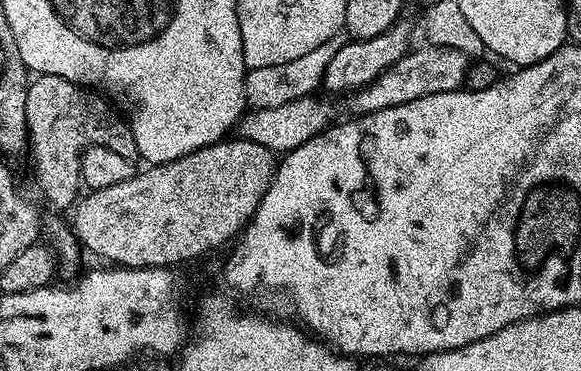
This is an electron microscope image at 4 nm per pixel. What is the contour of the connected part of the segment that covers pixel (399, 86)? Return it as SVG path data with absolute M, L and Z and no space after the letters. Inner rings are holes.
M422 45L408 50L401 61L397 61L381 77L377 77L369 85L359 91L348 94L345 102L352 116L358 117L377 113L381 109L393 109L397 105L405 105L409 101L417 101L421 97L429 97L433 93L449 93L458 91L467 82L469 59L457 49Z

